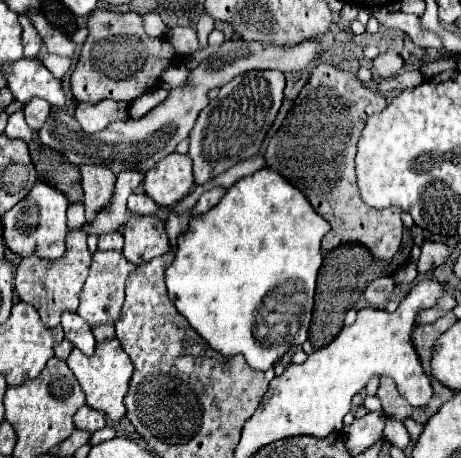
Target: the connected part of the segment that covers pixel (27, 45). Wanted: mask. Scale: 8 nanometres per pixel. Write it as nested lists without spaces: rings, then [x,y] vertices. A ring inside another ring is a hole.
[[[19,16],[21,28],[23,28],[23,48],[25,48],[25,58],[37,58],[39,50],[41,50],[41,38],[35,30],[35,26],[31,24],[31,20],[27,16]]]

